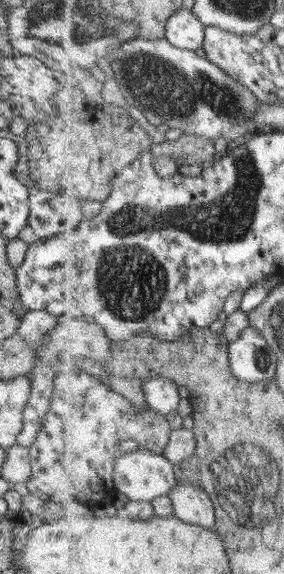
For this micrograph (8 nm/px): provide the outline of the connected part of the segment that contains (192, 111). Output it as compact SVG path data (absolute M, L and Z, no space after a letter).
M166 37L159 40L128 40L115 51L108 60L114 69L116 83L128 104L138 108L151 124L178 128L182 134L200 135L210 138L212 142L221 137L229 146L238 145L259 133L260 122L256 122L254 117L261 115L263 103L249 87L230 77L208 58L199 57L189 49L180 49Z

